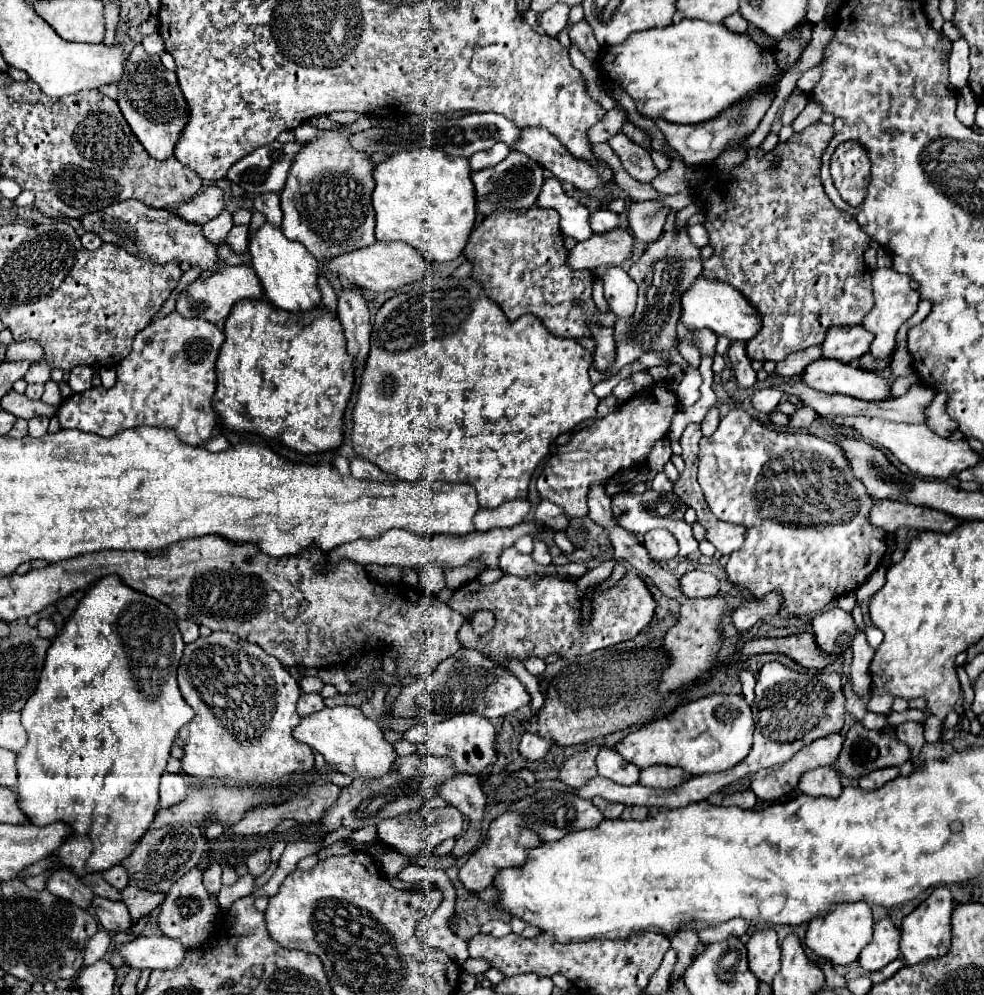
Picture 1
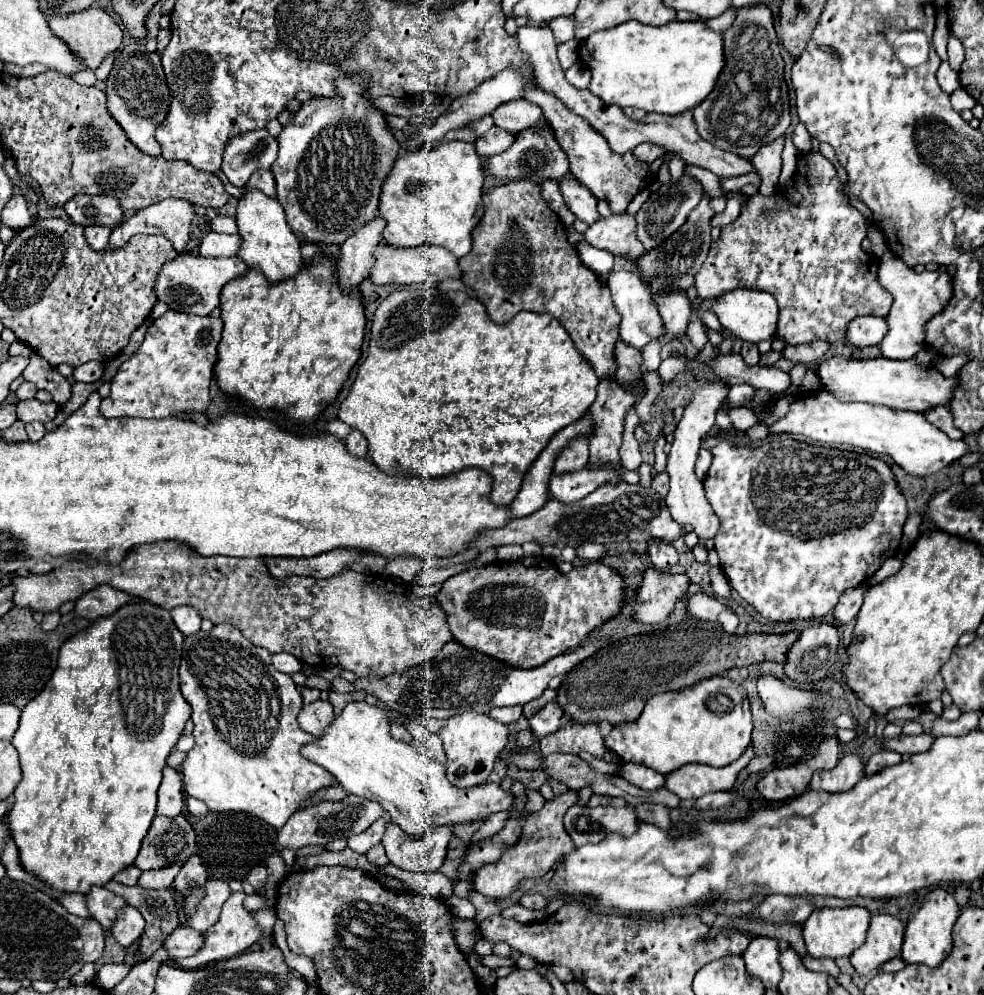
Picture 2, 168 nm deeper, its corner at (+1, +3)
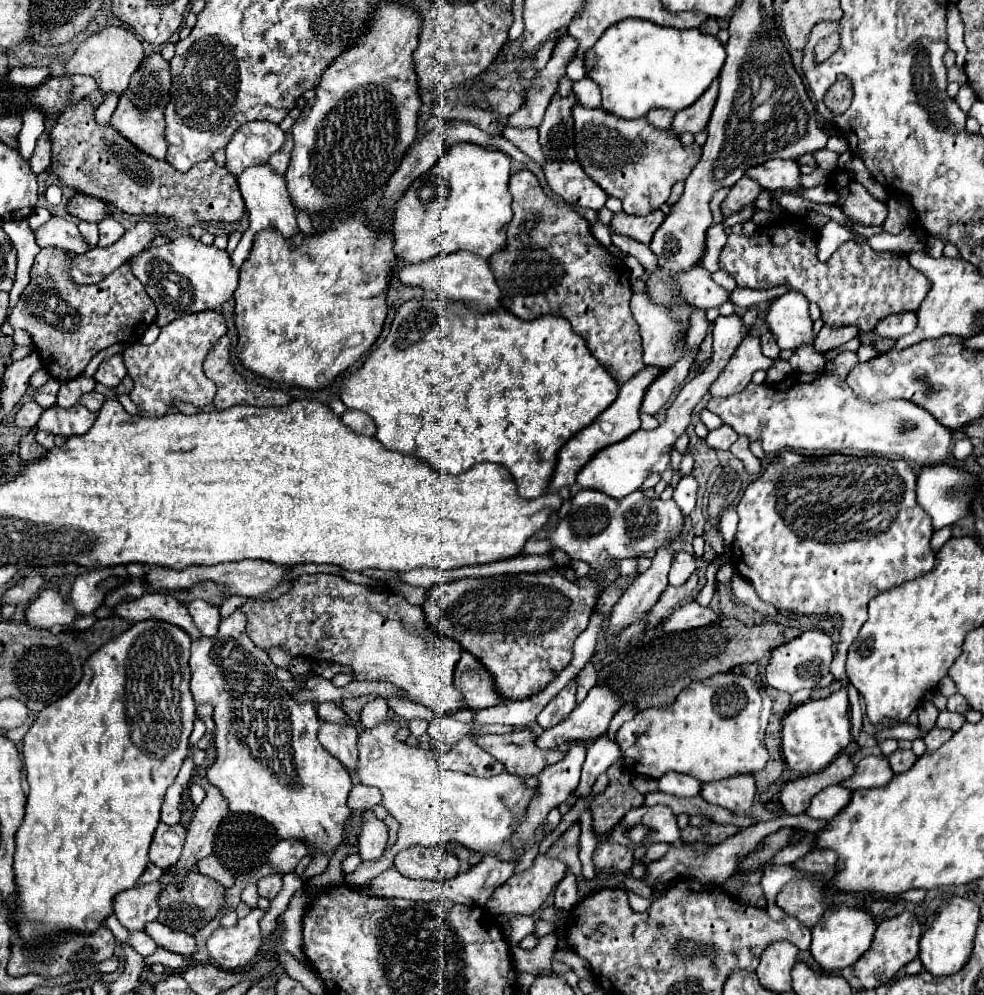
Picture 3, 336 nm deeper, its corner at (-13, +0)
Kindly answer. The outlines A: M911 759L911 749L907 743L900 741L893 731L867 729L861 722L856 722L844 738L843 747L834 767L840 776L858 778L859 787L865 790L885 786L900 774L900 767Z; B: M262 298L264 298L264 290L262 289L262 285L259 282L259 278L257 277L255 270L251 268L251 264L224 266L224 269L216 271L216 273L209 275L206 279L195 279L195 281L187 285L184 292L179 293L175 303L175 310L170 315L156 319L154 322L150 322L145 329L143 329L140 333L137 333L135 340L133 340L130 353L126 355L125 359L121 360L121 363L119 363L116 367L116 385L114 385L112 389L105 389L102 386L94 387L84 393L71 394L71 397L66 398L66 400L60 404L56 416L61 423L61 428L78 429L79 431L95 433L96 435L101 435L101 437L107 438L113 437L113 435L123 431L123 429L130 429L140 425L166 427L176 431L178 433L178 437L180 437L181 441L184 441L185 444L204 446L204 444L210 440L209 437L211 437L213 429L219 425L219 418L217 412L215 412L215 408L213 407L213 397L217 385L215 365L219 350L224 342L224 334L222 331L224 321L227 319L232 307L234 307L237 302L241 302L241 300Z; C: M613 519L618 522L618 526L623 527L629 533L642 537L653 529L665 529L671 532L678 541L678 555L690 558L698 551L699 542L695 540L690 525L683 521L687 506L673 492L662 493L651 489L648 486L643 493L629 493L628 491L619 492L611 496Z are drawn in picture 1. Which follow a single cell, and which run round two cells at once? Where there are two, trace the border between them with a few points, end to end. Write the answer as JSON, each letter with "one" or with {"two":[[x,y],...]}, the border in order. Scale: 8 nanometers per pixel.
{"A":{"two":[[899,767],[894,765],[877,768],[858,778]]},"B":{"two":[[175,310],[185,317],[204,318],[222,325]]},"C":"one"}

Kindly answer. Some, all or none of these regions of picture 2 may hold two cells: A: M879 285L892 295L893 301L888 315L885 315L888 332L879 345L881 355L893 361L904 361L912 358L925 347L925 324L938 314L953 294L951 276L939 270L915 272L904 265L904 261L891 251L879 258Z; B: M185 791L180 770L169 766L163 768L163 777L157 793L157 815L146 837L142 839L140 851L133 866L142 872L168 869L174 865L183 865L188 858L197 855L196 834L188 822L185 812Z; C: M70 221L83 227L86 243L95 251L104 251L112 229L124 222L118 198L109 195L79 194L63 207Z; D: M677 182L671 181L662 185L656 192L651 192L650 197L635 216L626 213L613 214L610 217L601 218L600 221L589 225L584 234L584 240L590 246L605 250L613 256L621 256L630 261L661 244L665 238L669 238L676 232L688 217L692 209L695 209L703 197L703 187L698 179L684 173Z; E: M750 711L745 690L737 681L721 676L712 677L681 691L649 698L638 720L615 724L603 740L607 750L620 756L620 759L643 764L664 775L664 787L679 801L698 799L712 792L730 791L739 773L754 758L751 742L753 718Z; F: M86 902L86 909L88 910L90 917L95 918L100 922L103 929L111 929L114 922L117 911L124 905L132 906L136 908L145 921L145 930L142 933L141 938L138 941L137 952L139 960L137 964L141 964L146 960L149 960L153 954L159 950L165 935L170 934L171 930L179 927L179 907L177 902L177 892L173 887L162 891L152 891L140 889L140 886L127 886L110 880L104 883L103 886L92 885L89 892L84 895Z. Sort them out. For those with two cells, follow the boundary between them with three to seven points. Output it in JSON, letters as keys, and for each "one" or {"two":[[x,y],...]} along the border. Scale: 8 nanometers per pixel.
{"A":"one","B":{"two":[[184,812],[173,817],[157,815]]},"C":{"two":[[83,227],[98,224],[106,225],[111,230]]},"D":{"two":[[635,216],[635,236],[646,250]]},"E":{"two":[[751,743],[735,760],[727,765],[712,766],[691,763],[681,765],[664,775]]},"F":{"two":[[102,887],[119,895],[127,904]]}}

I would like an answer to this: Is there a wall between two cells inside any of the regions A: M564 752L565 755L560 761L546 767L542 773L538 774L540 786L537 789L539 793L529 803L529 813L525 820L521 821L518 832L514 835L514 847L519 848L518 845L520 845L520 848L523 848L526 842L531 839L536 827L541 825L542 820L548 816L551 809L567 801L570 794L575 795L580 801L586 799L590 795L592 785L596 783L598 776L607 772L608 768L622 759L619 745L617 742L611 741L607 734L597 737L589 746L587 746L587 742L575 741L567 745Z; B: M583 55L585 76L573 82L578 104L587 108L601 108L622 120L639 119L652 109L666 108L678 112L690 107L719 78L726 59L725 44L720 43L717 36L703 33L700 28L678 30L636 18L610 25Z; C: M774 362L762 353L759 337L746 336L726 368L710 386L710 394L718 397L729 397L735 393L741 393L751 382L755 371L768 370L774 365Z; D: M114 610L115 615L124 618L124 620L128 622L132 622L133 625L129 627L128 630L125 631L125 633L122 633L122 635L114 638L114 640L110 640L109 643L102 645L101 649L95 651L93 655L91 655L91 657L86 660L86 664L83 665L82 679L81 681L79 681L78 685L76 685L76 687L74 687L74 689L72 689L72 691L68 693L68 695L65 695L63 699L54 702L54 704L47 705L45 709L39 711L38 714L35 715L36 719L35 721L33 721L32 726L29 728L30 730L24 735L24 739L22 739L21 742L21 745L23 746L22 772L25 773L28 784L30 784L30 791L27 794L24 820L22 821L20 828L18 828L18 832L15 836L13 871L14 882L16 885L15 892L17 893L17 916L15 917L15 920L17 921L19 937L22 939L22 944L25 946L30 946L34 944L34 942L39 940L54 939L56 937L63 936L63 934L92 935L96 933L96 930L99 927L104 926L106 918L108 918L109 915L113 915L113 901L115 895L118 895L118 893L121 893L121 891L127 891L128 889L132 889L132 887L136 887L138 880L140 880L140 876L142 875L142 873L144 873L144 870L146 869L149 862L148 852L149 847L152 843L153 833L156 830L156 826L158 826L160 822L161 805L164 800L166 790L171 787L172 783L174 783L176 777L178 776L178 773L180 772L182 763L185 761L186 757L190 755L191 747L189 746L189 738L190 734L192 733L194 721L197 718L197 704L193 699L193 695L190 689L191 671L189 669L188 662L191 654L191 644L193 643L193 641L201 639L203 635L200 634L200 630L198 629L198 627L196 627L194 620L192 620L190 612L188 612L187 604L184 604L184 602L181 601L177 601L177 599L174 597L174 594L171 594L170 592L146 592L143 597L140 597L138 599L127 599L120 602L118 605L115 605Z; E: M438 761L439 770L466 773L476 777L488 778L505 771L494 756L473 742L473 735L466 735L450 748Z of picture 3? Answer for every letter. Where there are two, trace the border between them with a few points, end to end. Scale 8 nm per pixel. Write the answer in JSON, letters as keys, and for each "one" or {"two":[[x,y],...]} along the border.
{"A":{"two":[[587,746],[579,781],[573,793]]},"B":{"two":[[584,76],[587,76],[599,88],[601,107]]},"C":"one","D":{"two":[[133,624],[136,621],[150,618],[170,622],[179,627],[192,641]]},"E":"one"}

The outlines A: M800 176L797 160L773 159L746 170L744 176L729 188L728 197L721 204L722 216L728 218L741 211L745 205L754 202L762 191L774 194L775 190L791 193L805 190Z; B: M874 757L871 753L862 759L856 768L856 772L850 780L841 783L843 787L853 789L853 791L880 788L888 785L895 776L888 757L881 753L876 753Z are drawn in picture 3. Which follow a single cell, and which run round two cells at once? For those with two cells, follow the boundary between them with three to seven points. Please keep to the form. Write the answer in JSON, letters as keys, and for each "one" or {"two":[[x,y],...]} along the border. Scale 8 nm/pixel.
{"A":{"two":[[745,174],[748,173],[767,189]]},"B":"one"}

